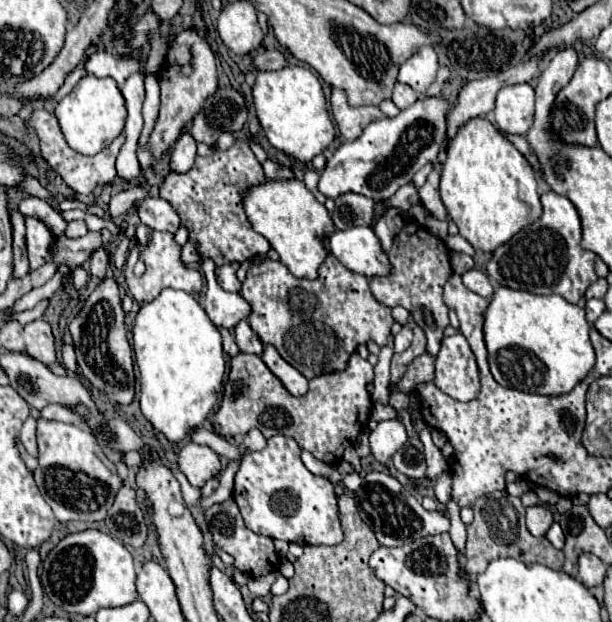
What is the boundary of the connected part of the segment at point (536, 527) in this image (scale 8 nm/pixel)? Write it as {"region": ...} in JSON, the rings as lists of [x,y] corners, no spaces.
{"region":[[[529,506],[527,508],[527,528],[533,536],[545,536],[553,524],[553,514],[547,506]]]}

